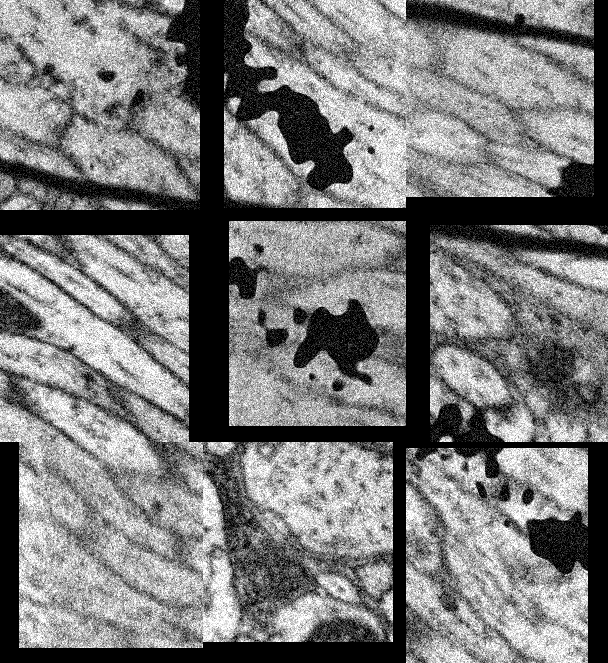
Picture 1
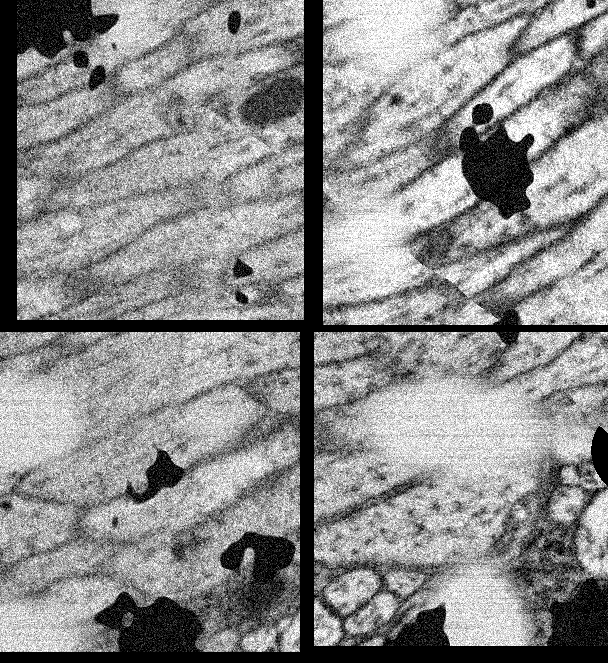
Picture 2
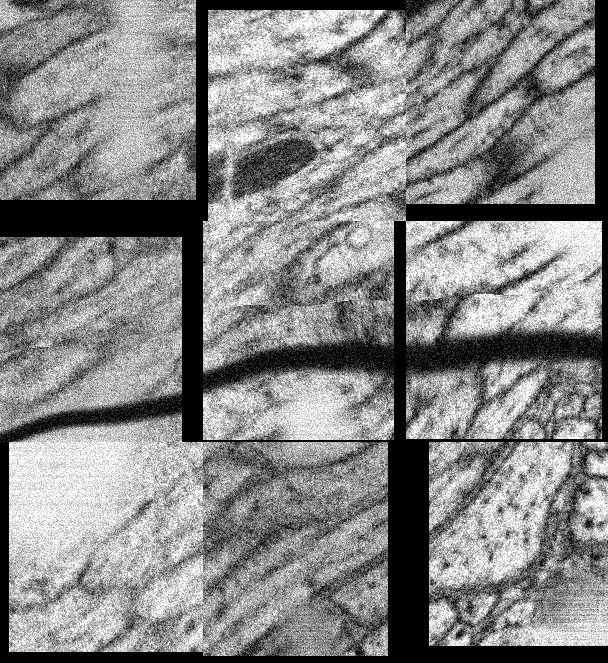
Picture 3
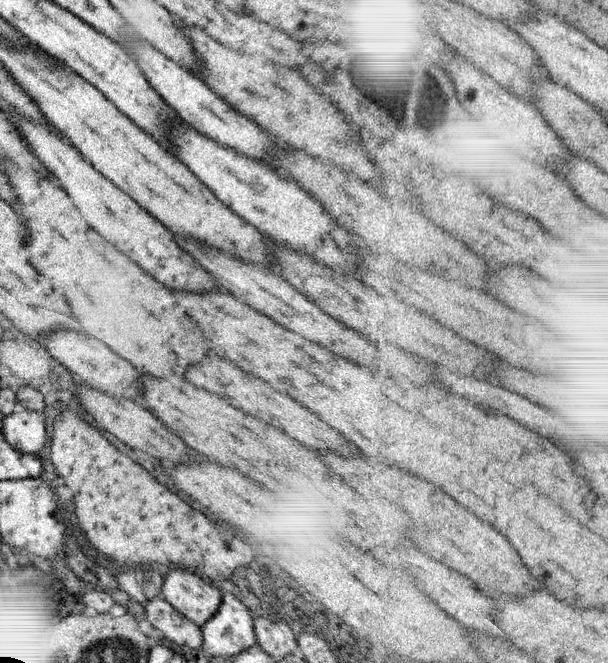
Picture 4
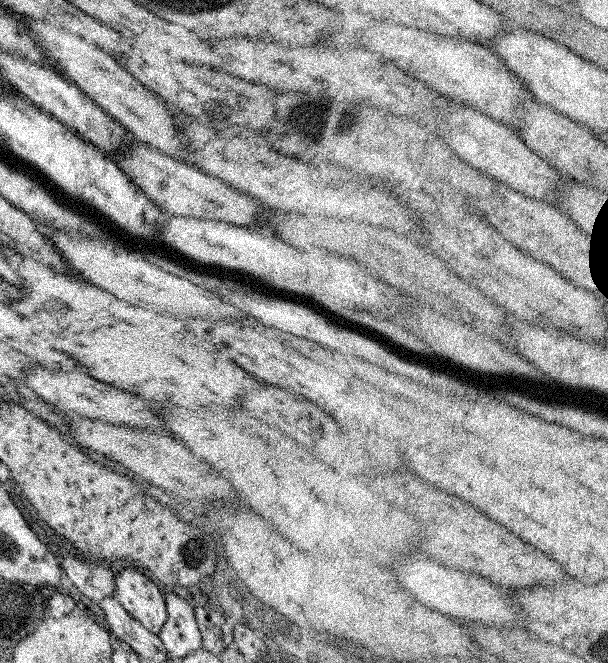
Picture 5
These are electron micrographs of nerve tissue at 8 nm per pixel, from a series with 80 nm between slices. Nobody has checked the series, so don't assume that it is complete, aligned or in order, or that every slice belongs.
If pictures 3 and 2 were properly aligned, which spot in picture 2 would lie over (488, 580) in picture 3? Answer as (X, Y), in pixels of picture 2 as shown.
(417, 557)

